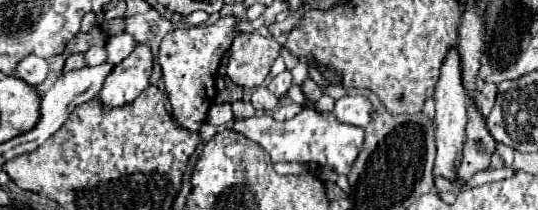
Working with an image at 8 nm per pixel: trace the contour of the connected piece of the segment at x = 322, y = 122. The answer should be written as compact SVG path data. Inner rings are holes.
M302 109L294 119L288 119L284 123L272 119L270 115L262 117L248 117L248 119L236 119L234 127L236 133L242 133L244 137L258 143L264 151L268 151L272 163L278 161L292 161L292 163L306 163L314 161L320 167L330 165L338 173L348 175L352 163L356 161L362 143L364 143L364 129L354 125L342 125L332 117L332 113L320 113L314 109Z

